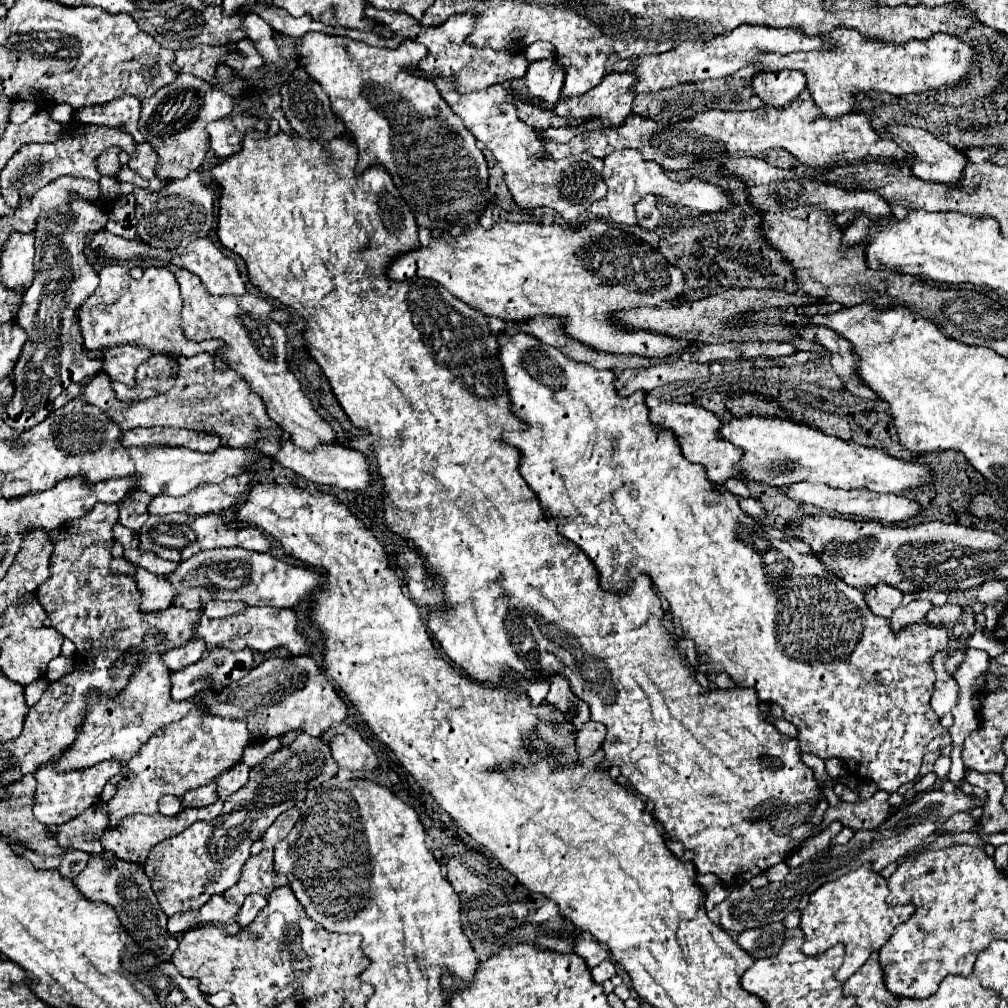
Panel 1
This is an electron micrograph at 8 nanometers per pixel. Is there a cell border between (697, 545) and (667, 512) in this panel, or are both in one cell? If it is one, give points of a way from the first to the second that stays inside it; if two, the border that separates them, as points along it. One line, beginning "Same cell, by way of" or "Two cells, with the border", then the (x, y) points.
Same cell, by way of (692, 542)

